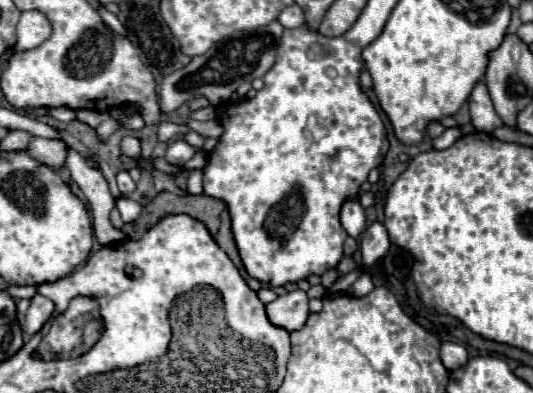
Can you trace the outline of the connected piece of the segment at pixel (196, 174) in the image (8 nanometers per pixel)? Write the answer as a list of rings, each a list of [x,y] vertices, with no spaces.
[[[192,171],[188,175],[188,187],[186,187],[190,193],[194,195],[200,195],[202,193],[202,173],[200,171]]]

